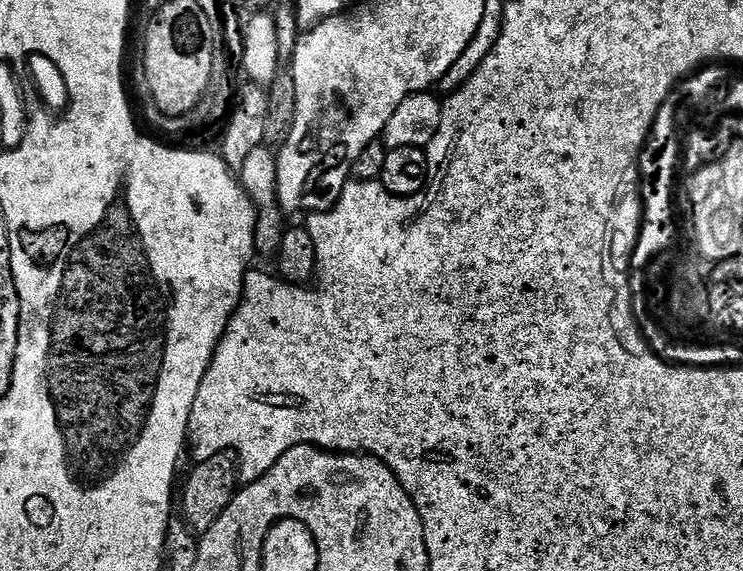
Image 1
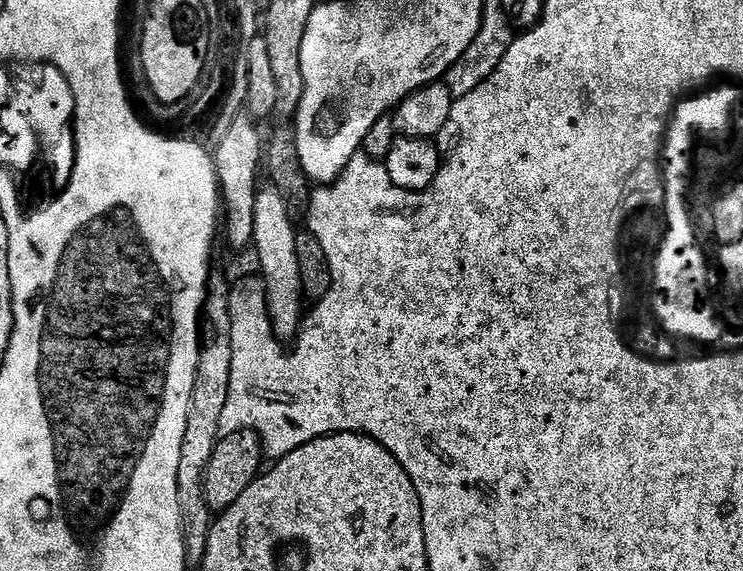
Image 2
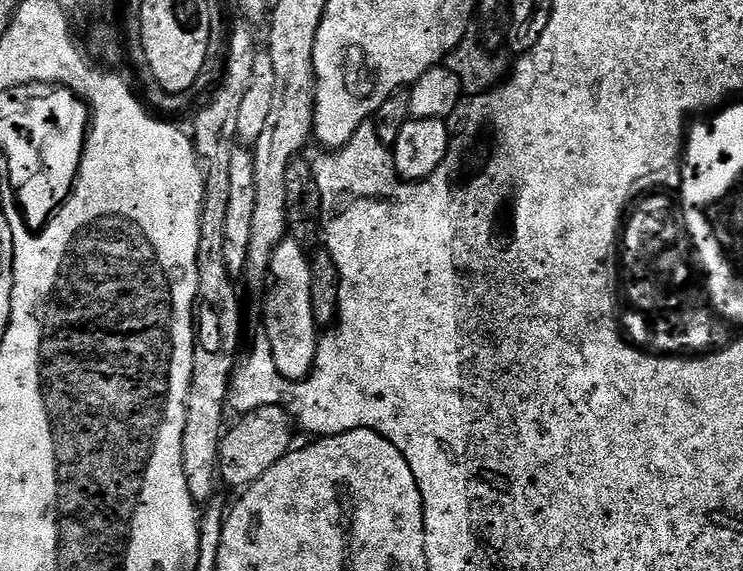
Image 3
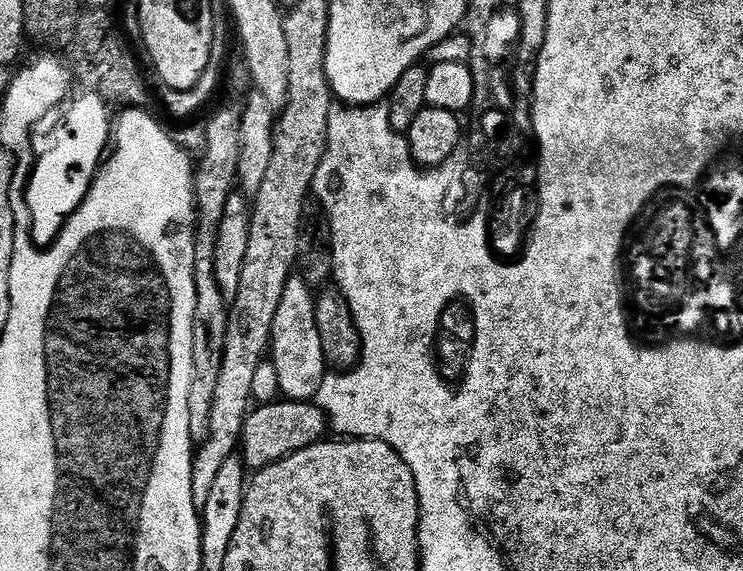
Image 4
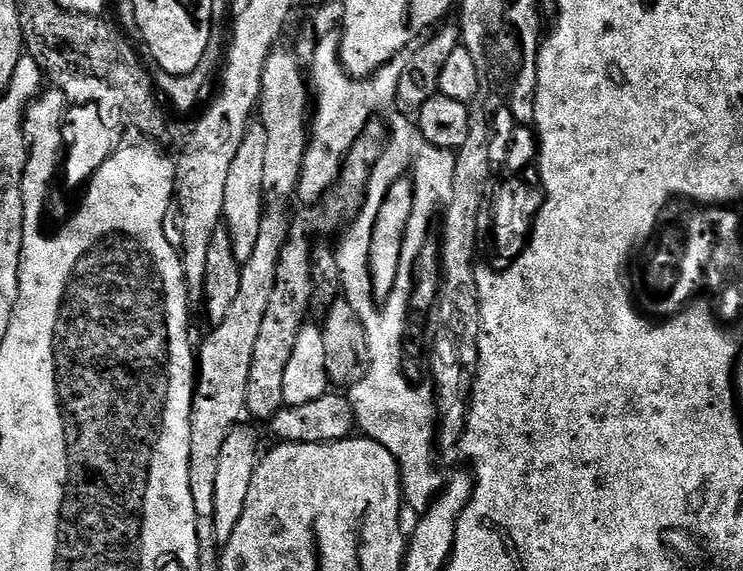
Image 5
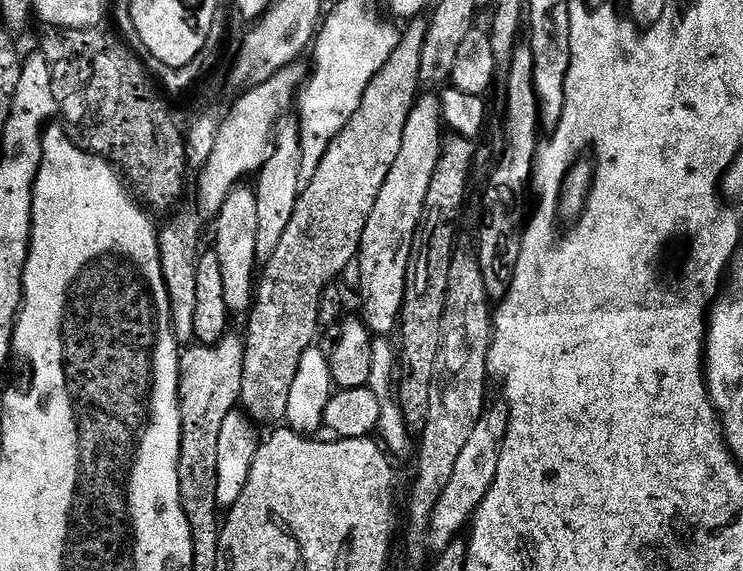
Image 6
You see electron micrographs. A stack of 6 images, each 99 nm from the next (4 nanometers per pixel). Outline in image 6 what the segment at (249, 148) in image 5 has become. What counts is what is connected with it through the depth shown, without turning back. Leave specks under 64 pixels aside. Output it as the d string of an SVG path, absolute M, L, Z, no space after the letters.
M238 186L222 202L222 210L214 217L218 263L222 266L222 290L226 293L229 313L247 313L254 304L254 281L258 276L256 247L258 246L258 202L251 187Z

